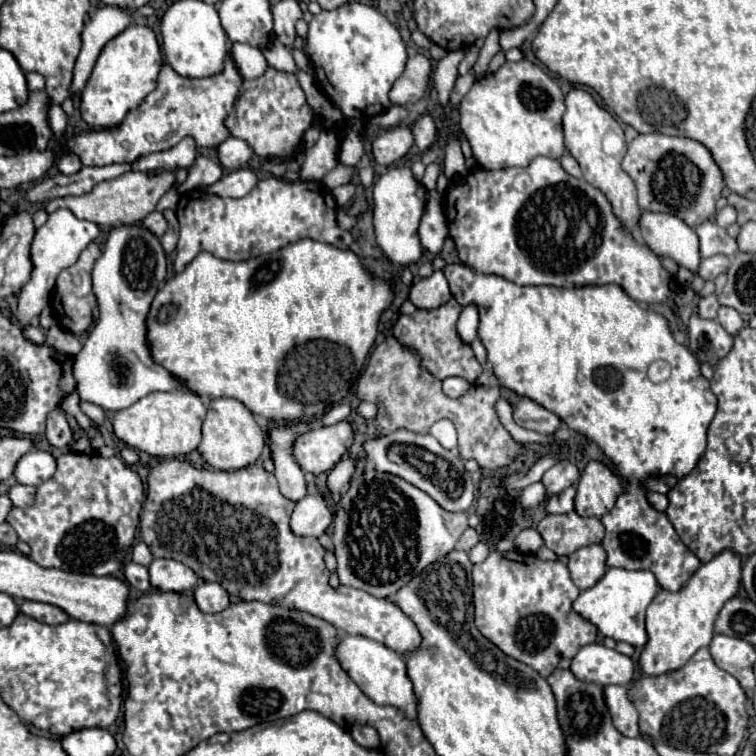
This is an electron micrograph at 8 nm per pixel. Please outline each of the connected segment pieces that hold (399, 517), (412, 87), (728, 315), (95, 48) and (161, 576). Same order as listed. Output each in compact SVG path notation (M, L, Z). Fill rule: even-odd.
M366 467L342 493L334 513L334 551L342 585L362 589L374 597L394 599L396 591L416 577L426 565L448 555L468 529L466 513L444 511L430 495L398 475ZM392 483L392 503L390 503Z
M424 55L410 57L406 61L404 73L398 77L394 87L390 89L390 101L394 105L416 103L428 87L430 71L432 71L432 63L428 57L424 57Z
M720 307L720 311L718 311L718 323L720 323L730 335L736 335L736 333L742 329L742 325L744 325L740 313L738 313L736 309L732 309L732 307Z
M106 5L94 13L94 17L86 23L82 31L82 51L76 59L74 77L70 83L70 95L82 93L102 47L120 31L124 31L130 25L130 21L132 21L132 11L122 7Z
M154 559L148 571L150 571L150 585L160 591L184 593L188 589L194 589L198 583L196 573L174 559Z

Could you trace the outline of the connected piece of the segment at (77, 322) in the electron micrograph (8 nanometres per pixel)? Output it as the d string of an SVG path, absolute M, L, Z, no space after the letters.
M90 243L78 261L60 271L56 277L56 293L64 307L64 319L68 321L68 329L74 335L84 333L92 323L92 311L96 307L96 295L92 291L92 267L96 259L100 257L100 247L96 243Z

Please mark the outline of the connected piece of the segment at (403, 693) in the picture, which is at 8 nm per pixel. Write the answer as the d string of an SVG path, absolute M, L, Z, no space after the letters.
M342 635L336 649L336 657L342 663L342 667L348 671L348 675L354 679L354 683L362 689L362 693L368 695L374 703L402 709L410 721L418 717L418 699L412 681L408 679L406 673L406 661L396 651L386 649L384 645L366 637Z

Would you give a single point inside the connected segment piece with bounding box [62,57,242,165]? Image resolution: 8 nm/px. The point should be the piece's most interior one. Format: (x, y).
(180, 107)

